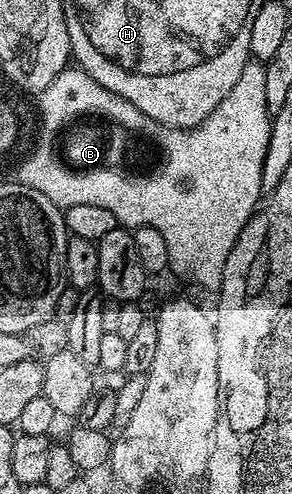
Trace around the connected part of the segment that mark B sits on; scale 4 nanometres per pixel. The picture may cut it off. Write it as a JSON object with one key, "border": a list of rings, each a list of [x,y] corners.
{"border":[[[257,60],[247,62],[244,72],[240,72],[240,80],[236,80],[232,92],[228,92],[228,96],[224,100],[220,100],[218,107],[199,126],[194,126],[190,130],[171,130],[169,126],[152,120],[152,116],[142,118],[144,112],[140,112],[140,108],[130,110],[130,106],[126,106],[128,100],[118,102],[120,96],[110,98],[112,92],[102,94],[105,88],[102,87],[101,90],[98,90],[100,84],[94,86],[96,80],[92,80],[92,76],[88,76],[88,72],[84,72],[81,68],[64,69],[58,73],[56,80],[49,82],[40,92],[39,98],[42,99],[36,102],[37,109],[40,111],[40,129],[36,134],[38,147],[31,152],[30,159],[19,168],[18,174],[16,174],[17,181],[23,182],[28,188],[36,188],[36,192],[48,196],[48,200],[52,200],[52,204],[56,204],[60,208],[75,206],[76,204],[100,204],[100,208],[108,208],[108,212],[112,212],[112,216],[116,216],[116,220],[123,227],[151,226],[156,228],[168,244],[168,256],[172,270],[178,274],[183,274],[186,278],[191,278],[196,285],[203,286],[206,290],[217,291],[222,284],[224,264],[228,260],[240,232],[259,209],[260,199],[264,194],[262,169],[264,168],[264,156],[268,152],[272,121],[272,115],[268,112],[264,100],[265,75],[266,67],[263,63]]]}

